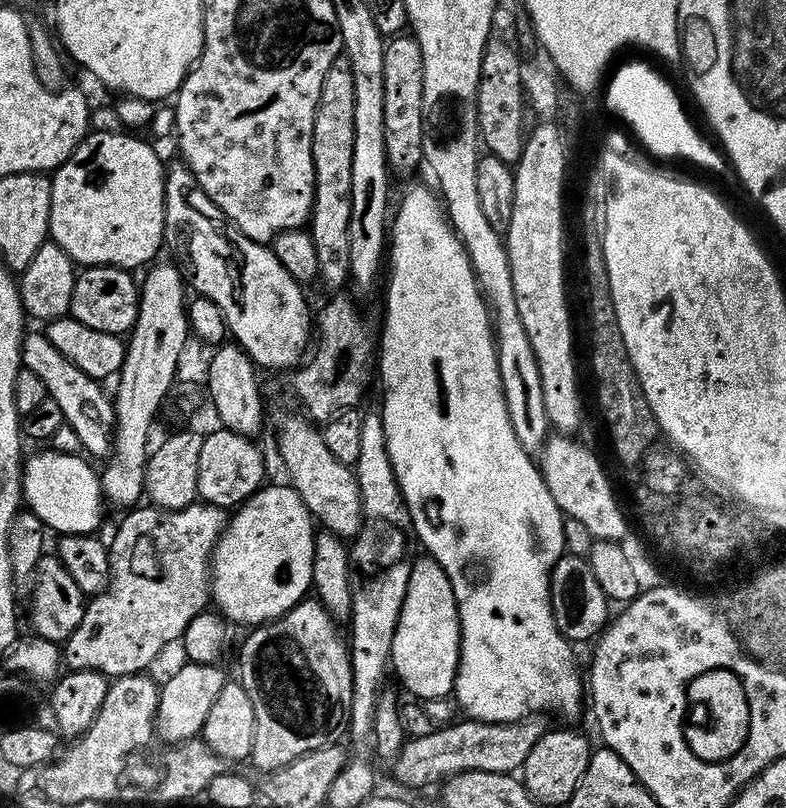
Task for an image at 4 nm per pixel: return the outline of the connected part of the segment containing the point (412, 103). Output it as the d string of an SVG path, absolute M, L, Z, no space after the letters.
M411 34L393 36L385 43L382 78L382 122L386 158L393 173L412 172L424 159L424 115L422 114L422 46Z

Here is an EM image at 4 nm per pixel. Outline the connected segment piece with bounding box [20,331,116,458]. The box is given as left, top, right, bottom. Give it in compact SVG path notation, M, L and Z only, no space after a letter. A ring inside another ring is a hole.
M29 331L22 343L20 343L20 358L23 367L34 370L38 378L48 391L48 399L58 402L62 406L64 423L69 424L78 434L81 449L89 457L107 457L112 451L114 443L114 433L116 431L116 405L113 397L104 393L105 385L101 381L90 378L90 374L78 370L66 354L60 353L55 346L50 343L50 338L43 331Z

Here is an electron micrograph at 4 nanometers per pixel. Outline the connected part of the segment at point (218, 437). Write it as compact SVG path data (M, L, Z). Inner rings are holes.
M217 427L217 432L208 432L202 442L202 454L198 454L198 486L197 497L205 504L213 504L225 510L235 509L248 497L256 493L257 488L265 483L264 456L255 448L253 441L246 436L234 434L229 428Z

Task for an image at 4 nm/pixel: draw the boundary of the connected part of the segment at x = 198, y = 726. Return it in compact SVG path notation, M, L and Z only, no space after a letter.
M184 662L184 665L169 678L165 684L159 685L160 701L156 707L156 723L154 732L169 745L180 744L183 740L199 737L204 731L206 714L210 714L210 706L214 706L214 698L224 688L226 677L223 667L214 664L193 664Z

